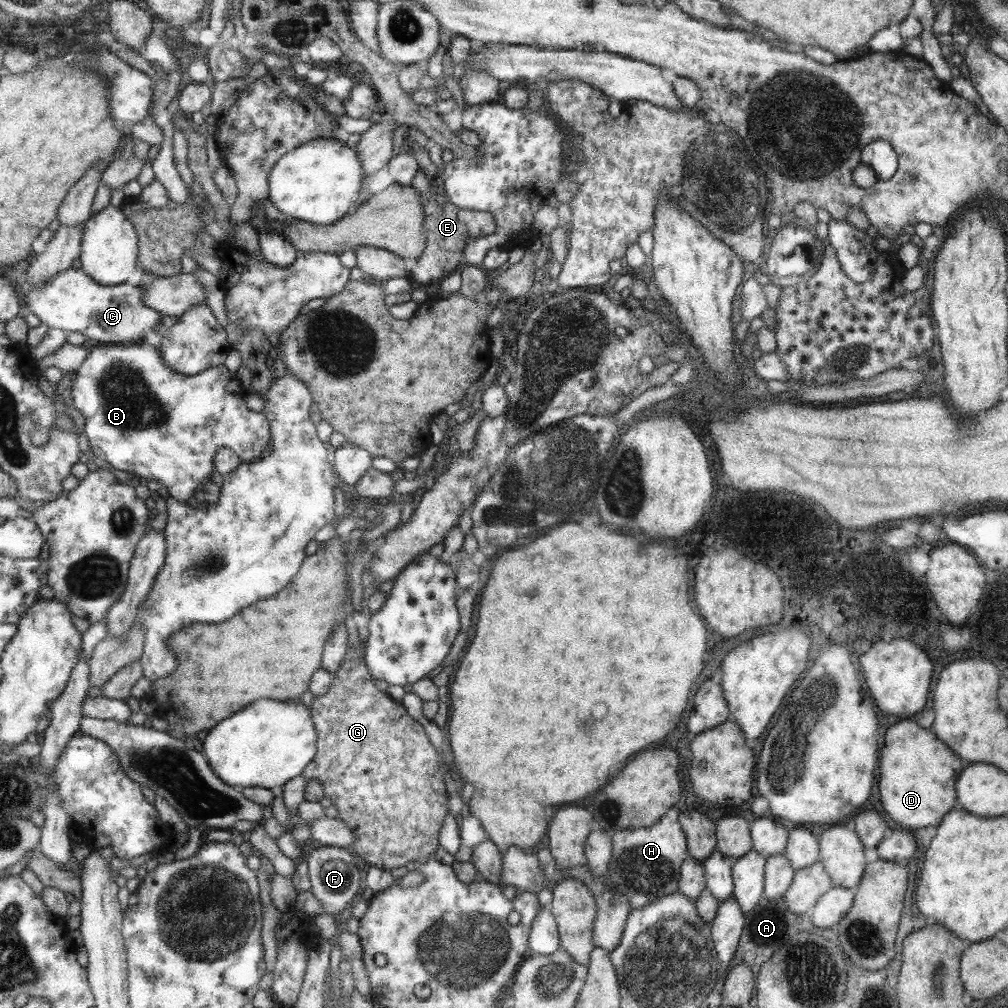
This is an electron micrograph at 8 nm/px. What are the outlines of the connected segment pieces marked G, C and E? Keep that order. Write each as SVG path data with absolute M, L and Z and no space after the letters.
M363 643L359 649L349 649L340 670L333 674L327 693L311 700L312 724L317 735L316 757L300 775L305 781L316 780L323 795L337 808L335 818L355 834L347 850L363 858L369 867L391 871L412 862L423 863L433 856L449 806L441 776L442 756L429 744L421 726L409 726L405 708L387 698L377 685L365 664Z
M69 268L41 287L25 286L27 306L42 324L66 332L84 334L91 345L132 342L144 339L145 330L151 331L160 323L157 312L144 305L144 293L131 284L101 285L83 269Z
M418 170L409 184L424 198L425 230L427 233L424 253L416 261L409 263L408 276L412 284L423 287L427 283L445 278L464 259L464 245L472 238L490 236L495 231L493 215L485 211L462 209L451 205L446 195L437 186L431 191L431 184Z

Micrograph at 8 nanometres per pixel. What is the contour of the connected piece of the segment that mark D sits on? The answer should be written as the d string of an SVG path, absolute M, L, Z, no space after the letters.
M911 718L911 722L901 720L897 724L893 724L887 732L887 738L882 739L881 768L879 768L879 794L881 794L881 808L887 812L887 816L903 826L903 830L915 830L917 828L925 828L925 826L937 826L941 819L948 814L949 810L955 804L957 776L963 770L961 758L951 752L947 745L943 746L936 734L929 729L923 729L915 724L915 720Z

